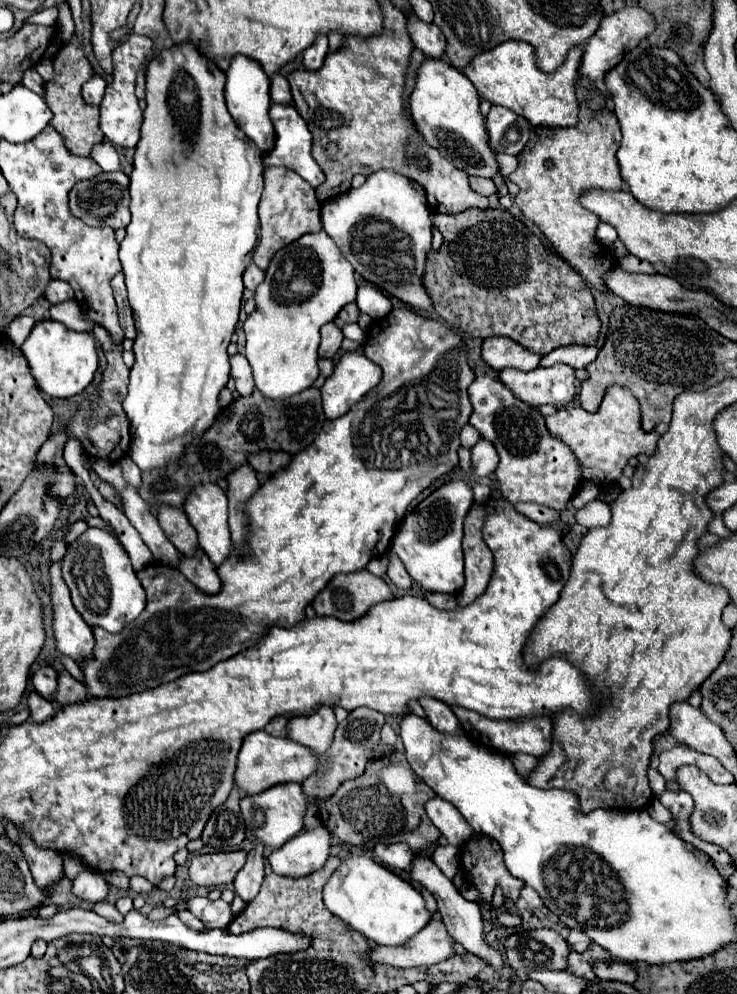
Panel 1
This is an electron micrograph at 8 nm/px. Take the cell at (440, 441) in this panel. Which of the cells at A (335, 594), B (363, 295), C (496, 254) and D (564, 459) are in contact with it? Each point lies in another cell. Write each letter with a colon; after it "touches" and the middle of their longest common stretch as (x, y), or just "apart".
A: touches (332, 578)
B: touches (384, 316)
C: touches (451, 329)
D: touches (470, 400)

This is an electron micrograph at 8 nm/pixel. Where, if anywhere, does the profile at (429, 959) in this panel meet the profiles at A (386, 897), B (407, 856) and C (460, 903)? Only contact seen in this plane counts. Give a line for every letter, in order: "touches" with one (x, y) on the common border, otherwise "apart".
A: touches (407, 941)
B: apart
C: touches (445, 925)

